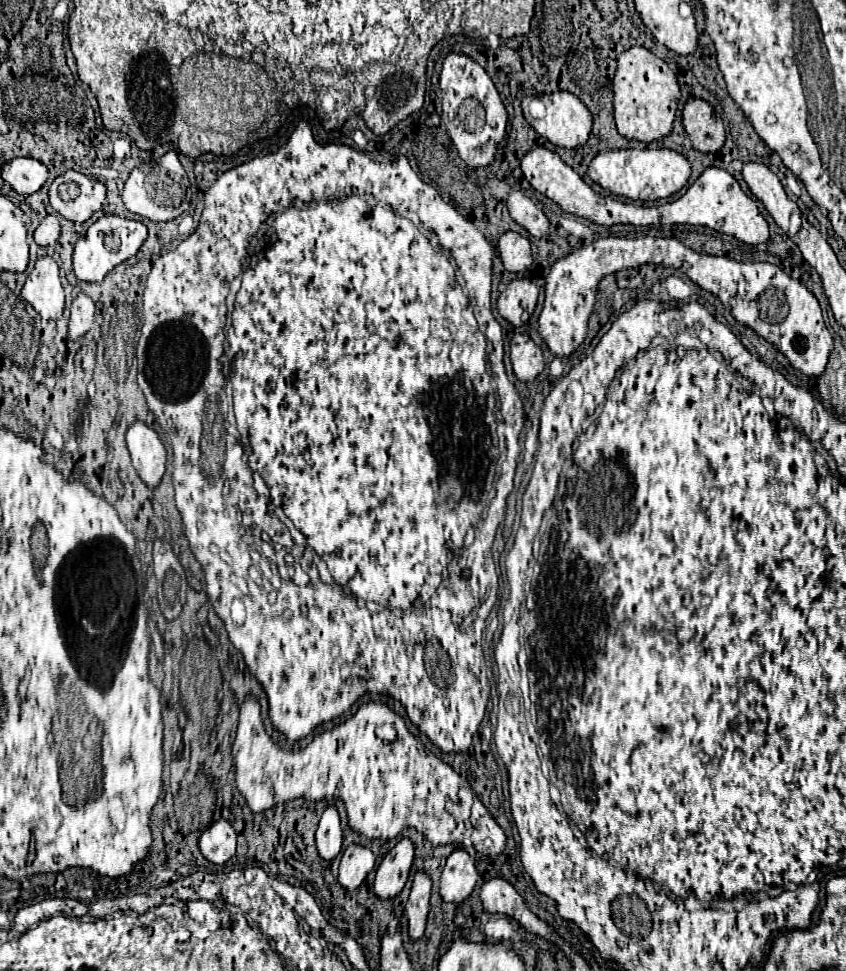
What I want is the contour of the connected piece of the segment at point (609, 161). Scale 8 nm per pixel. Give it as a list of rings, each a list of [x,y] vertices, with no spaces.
[[[669,148],[607,150],[607,152],[599,152],[591,160],[591,164],[587,168],[587,176],[615,196],[625,196],[625,198],[637,200],[639,194],[649,186],[649,188],[653,188],[655,198],[669,198],[671,194],[679,192],[687,184],[687,180],[691,176],[691,166],[683,154],[669,150]]]

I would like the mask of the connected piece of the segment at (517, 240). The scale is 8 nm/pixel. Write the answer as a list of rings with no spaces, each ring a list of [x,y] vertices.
[[[505,232],[499,238],[499,258],[503,260],[505,270],[509,272],[523,272],[533,262],[531,242],[529,238],[517,234],[517,232]]]

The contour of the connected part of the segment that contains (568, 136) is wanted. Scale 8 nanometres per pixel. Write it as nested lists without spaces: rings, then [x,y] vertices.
[[[555,92],[555,94],[545,94],[541,98],[525,98],[523,100],[523,114],[525,120],[533,126],[533,130],[543,136],[545,140],[549,140],[551,144],[559,146],[559,148],[577,148],[583,146],[591,134],[591,126],[593,126],[593,116],[587,110],[587,106],[571,92]]]

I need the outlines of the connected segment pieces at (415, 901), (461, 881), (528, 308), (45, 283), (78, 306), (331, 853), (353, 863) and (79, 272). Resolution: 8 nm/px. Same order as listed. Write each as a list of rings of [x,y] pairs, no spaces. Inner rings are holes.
[[[417,872],[413,878],[411,894],[405,906],[409,918],[409,938],[417,940],[425,932],[427,912],[429,912],[429,896],[431,896],[431,878],[425,872]]]
[[[453,850],[441,870],[441,898],[445,902],[459,904],[473,892],[479,874],[473,858],[465,850]]]
[[[527,278],[513,280],[497,298],[499,314],[513,326],[521,326],[533,314],[539,290]]]
[[[43,256],[35,262],[35,268],[27,276],[27,282],[21,290],[21,296],[45,320],[59,320],[63,316],[65,292],[59,278],[59,266],[53,258]]]
[[[79,294],[71,302],[71,318],[69,318],[69,338],[77,340],[85,336],[95,320],[95,304],[87,294]]]
[[[329,806],[321,820],[319,820],[319,828],[317,828],[317,850],[319,856],[323,860],[333,860],[339,852],[341,852],[341,842],[343,842],[343,830],[339,824],[339,814],[335,806]]]
[[[349,844],[341,856],[339,862],[339,884],[347,890],[355,890],[365,876],[373,870],[375,866],[375,854],[359,844]]]
[[[113,214],[101,216],[89,226],[89,230],[75,242],[73,250],[73,272],[81,282],[101,282],[117,264],[137,254],[141,244],[147,238],[147,226],[137,220],[119,218]]]

